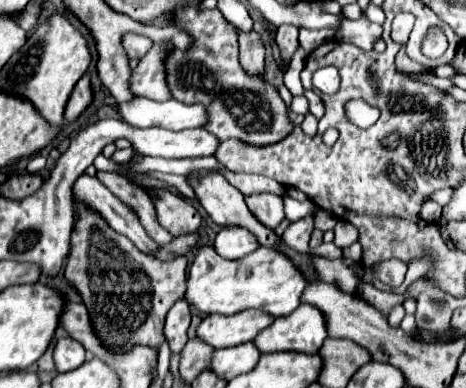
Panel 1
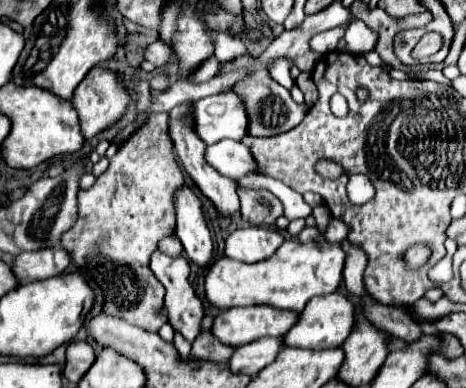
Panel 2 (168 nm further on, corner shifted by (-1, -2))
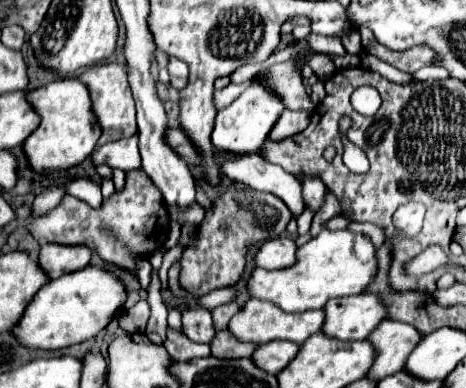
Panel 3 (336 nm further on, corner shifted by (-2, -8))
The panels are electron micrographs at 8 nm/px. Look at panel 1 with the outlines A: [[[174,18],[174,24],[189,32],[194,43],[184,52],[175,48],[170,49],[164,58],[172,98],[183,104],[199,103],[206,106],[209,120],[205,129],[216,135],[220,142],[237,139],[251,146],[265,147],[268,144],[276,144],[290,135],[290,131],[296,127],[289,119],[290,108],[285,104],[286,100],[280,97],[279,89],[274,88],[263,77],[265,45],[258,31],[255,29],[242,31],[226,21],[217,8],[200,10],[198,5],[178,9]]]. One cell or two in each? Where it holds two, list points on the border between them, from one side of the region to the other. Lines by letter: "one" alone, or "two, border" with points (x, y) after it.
A: two, border (235, 27), (240, 64), (248, 74), (262, 77)

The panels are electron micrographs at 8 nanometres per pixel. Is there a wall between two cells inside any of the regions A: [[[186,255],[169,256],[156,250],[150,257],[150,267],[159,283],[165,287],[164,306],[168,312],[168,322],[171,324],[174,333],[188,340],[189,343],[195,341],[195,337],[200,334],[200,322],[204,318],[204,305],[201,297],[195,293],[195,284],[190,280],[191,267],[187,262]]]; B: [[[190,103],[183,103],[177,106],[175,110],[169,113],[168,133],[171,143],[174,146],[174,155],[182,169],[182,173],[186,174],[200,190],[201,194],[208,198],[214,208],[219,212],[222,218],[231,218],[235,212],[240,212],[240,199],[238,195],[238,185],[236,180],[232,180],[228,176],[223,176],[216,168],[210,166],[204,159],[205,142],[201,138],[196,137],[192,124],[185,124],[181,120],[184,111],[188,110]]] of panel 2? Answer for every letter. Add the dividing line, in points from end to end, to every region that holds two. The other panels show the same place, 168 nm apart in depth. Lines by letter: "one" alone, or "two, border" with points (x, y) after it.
A: one
B: one

